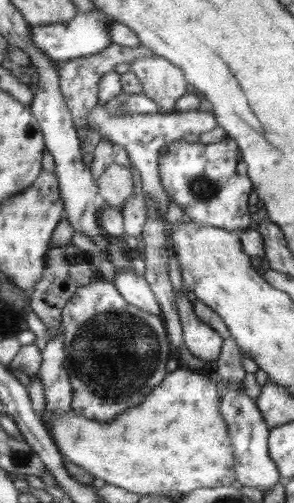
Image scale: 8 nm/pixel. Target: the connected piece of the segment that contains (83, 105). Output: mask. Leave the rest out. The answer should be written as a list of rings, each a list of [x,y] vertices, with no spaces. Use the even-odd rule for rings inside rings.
[[[110,44],[110,46],[104,48],[104,50],[98,51],[98,53],[68,60],[68,62],[57,71],[60,79],[61,94],[64,96],[66,106],[68,106],[72,114],[74,127],[78,130],[83,155],[86,153],[92,154],[101,139],[101,135],[98,132],[92,131],[92,129],[86,125],[86,120],[88,120],[86,116],[88,116],[88,112],[90,112],[96,104],[101,103],[100,99],[98,99],[98,84],[102,76],[114,71],[116,65],[122,65],[122,63],[128,63],[138,58],[152,57],[154,55],[154,51],[144,45],[131,48],[118,44]]]

